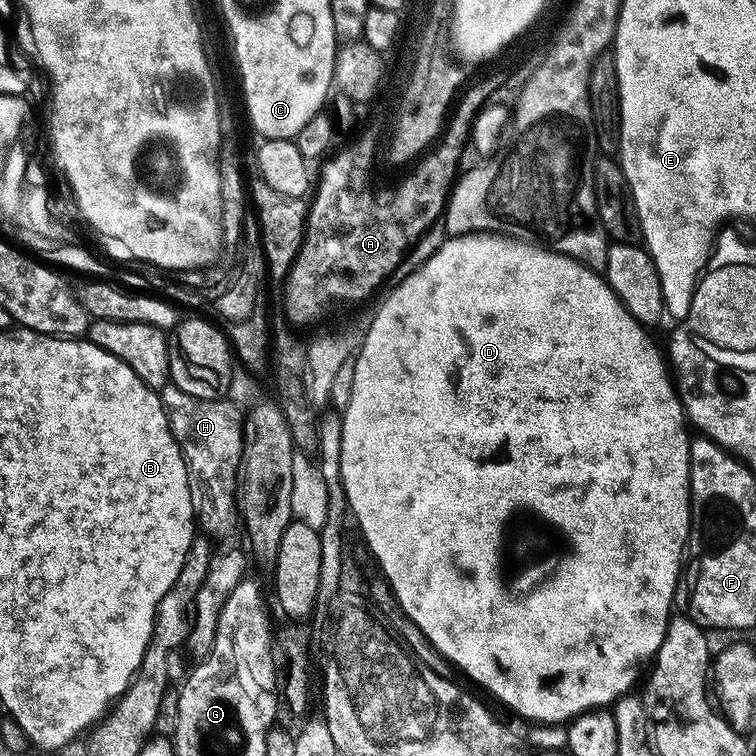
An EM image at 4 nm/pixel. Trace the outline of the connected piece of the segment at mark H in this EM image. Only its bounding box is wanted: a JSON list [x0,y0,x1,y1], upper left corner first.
[159,382,244,537]

